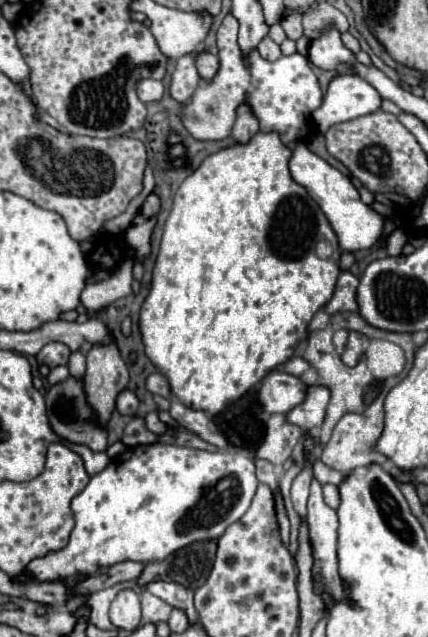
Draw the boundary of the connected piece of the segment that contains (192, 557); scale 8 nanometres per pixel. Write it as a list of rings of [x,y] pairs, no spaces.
[[[216,541],[192,543],[190,547],[182,547],[176,553],[168,555],[164,561],[148,563],[138,583],[144,587],[150,581],[162,579],[182,583],[188,589],[198,589],[202,583],[206,583],[210,575],[214,555],[216,555]]]

